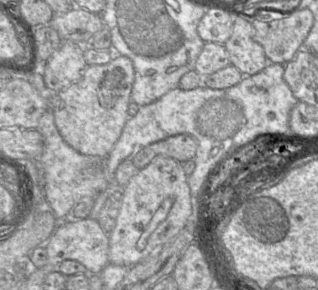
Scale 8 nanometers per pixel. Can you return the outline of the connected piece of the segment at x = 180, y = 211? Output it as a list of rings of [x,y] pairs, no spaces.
[[[156,156],[136,173],[123,188],[123,202],[116,225],[109,233],[109,261],[131,267],[155,248],[169,242],[186,226],[192,214],[192,196],[182,162]]]

